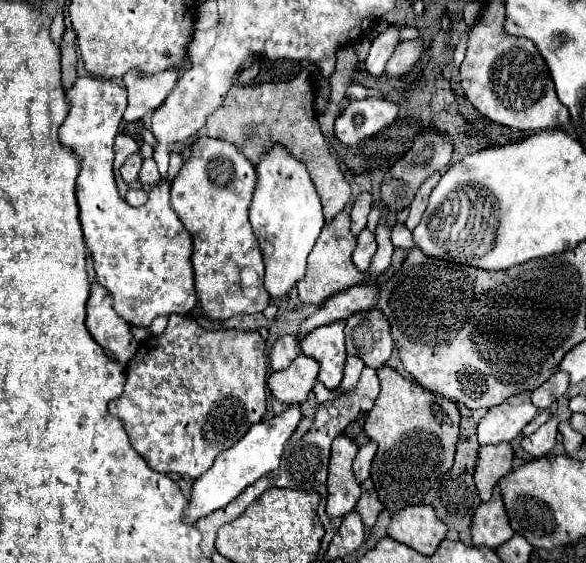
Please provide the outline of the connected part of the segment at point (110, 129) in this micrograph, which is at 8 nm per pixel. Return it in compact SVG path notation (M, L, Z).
M81 75L67 95L71 101L71 111L59 129L59 141L83 157L83 167L77 177L77 201L79 201L79 217L81 217L87 251L91 253L93 259L95 281L107 289L107 293L113 297L115 313L121 319L125 319L131 327L147 329L157 317L169 317L173 313L187 315L199 303L199 297L193 287L193 269L191 269L193 241L187 229L183 227L183 223L175 217L175 213L169 207L171 185L167 181L157 183L149 191L149 201L143 207L127 205L125 199L119 197L115 185L113 139L119 133L121 117L123 111L127 109L127 91L109 79Z

